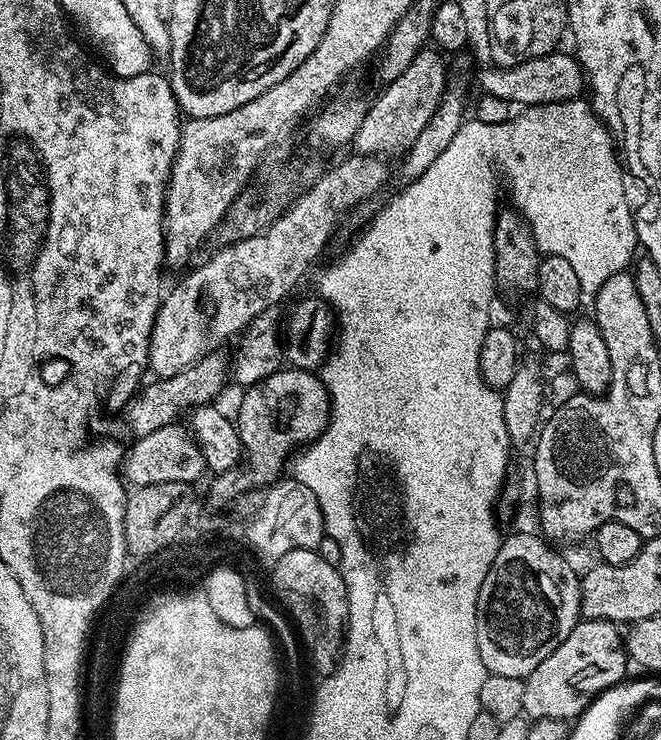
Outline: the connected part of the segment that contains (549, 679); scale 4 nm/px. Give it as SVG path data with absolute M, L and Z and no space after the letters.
M585 620L566 634L566 642L554 650L523 679L523 715L529 721L554 718L572 722L607 688L614 688L625 679L624 671L630 668L626 644L617 625L610 620Z

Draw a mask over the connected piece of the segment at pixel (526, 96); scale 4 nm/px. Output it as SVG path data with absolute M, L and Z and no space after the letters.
M555 50L546 56L523 61L513 68L484 66L480 72L480 92L506 100L516 106L535 106L537 104L559 104L562 100L577 99L585 91L586 77L575 55Z

